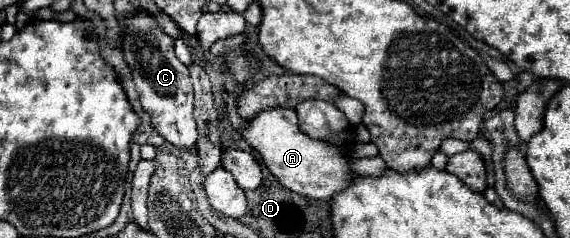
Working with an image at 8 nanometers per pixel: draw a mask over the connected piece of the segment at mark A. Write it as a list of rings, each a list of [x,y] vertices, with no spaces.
[[[290,108],[264,110],[248,122],[248,128],[242,132],[242,136],[262,154],[266,168],[280,180],[280,184],[296,194],[314,200],[332,200],[336,192],[350,188],[354,182],[350,160],[340,152],[340,148],[304,134],[298,128],[296,112]]]

